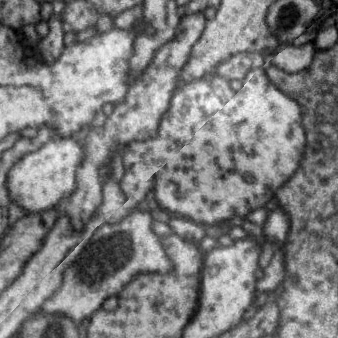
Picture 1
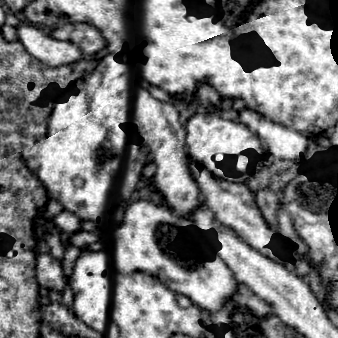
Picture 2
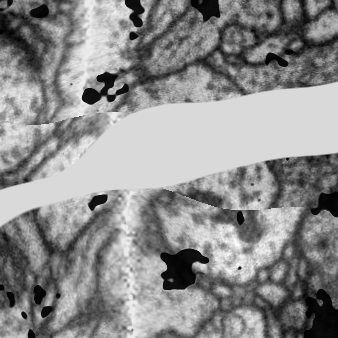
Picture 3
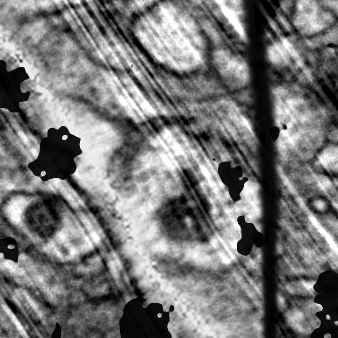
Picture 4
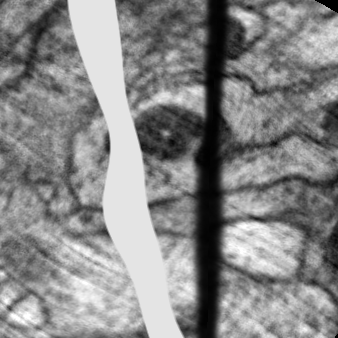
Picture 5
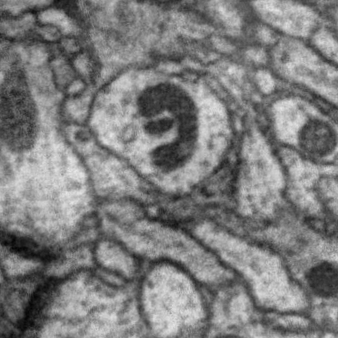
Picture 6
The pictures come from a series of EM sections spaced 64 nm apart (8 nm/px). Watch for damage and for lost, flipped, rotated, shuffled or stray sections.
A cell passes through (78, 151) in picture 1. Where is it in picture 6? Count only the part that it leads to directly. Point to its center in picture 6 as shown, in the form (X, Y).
(171, 301)

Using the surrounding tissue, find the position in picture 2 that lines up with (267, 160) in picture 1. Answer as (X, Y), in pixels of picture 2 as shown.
(58, 165)

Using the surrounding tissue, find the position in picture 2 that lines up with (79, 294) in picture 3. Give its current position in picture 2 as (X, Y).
(229, 215)

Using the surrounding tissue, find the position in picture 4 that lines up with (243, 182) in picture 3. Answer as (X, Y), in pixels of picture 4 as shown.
(221, 239)

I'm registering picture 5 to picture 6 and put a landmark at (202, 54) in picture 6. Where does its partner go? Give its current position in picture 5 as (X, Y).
(136, 69)

